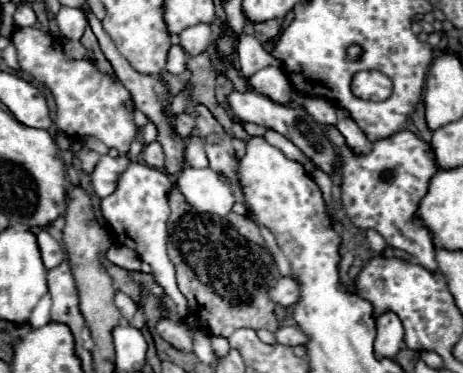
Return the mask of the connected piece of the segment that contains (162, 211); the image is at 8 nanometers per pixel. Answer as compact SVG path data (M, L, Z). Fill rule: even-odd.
M130 162L128 168L120 174L118 178L118 186L116 192L110 194L106 200L102 200L102 214L108 220L110 228L114 230L116 238L124 244L124 246L132 246L138 256L150 264L152 274L156 276L156 280L170 290L170 296L166 300L166 304L170 308L178 308L180 302L186 304L186 300L180 296L178 284L176 284L176 268L170 262L168 254L166 254L166 240L168 240L168 232L166 232L166 222L170 218L170 206L168 206L168 194L174 186L174 180L170 180L170 176L158 168L152 166L144 166L139 162Z

